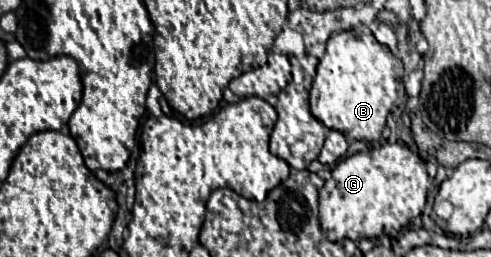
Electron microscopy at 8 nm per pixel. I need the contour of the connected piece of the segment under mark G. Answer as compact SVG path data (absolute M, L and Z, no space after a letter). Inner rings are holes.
M385 143L366 152L345 157L335 165L331 175L333 177L325 181L323 189L319 191L319 221L329 241L343 241L343 239L359 241L359 239L378 238L383 234L390 235L391 231L400 231L413 218L420 216L426 205L429 187L427 165L418 154L399 143L395 145Z

